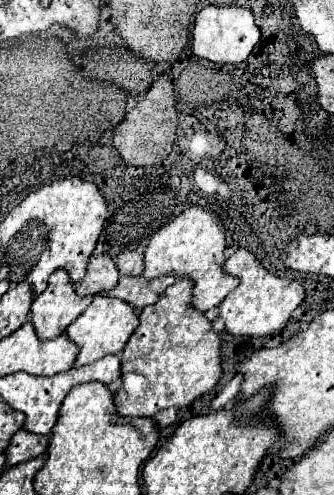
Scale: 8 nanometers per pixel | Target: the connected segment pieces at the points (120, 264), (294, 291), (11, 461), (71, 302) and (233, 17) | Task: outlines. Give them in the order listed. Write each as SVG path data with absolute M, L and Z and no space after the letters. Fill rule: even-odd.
M126 250L116 256L116 268L122 276L140 276L144 270L144 256L136 250Z
M244 248L236 250L226 262L224 272L238 278L240 284L224 298L218 306L218 318L224 320L224 332L232 336L268 336L282 330L294 312L294 308L304 300L304 288L298 280L278 278L272 272L264 270L256 256Z
M18 430L8 448L6 448L6 466L16 466L22 464L26 460L32 460L36 456L42 456L48 448L48 436L38 436L38 434L30 434L26 430Z
M56 270L48 278L48 288L32 302L32 326L40 340L52 340L88 308L92 296L78 296L66 270Z
M206 6L194 20L192 30L192 54L214 64L240 64L260 40L260 28L254 24L254 16L248 8L240 6Z

